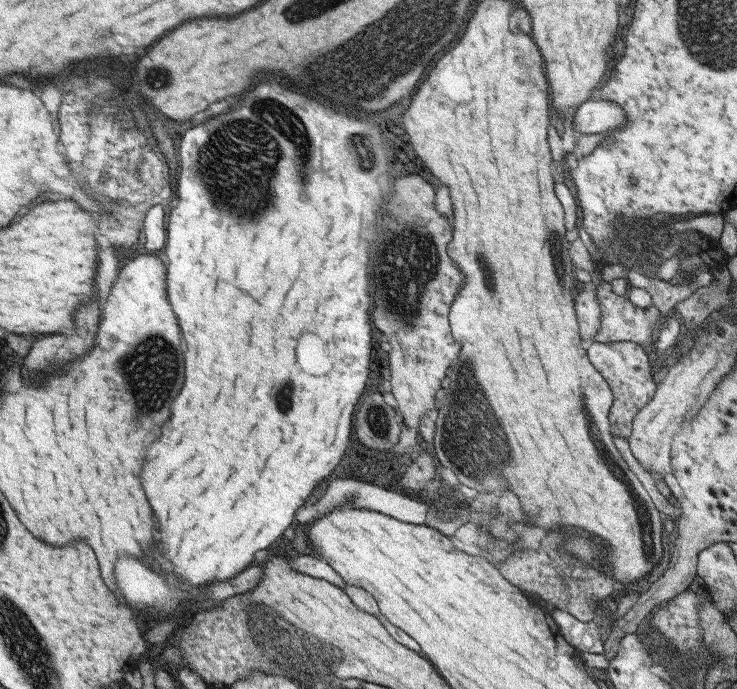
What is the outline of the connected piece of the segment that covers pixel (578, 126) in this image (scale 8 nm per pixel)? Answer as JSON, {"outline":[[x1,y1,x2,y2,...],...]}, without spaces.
{"outline":[[586,100,578,105,572,118,576,134,599,134,617,130,625,124,625,112,613,102]]}

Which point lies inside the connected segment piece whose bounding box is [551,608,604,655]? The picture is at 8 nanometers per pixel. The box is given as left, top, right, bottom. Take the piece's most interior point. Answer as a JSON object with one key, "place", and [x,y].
{"place":[586,636]}

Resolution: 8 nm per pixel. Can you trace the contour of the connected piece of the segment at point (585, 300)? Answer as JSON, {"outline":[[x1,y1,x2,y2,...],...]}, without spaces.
{"outline":[[591,282,584,283,583,290,575,295,575,311,578,315,579,336,584,343,593,340,595,331,599,329,599,304,595,296,597,286]]}

